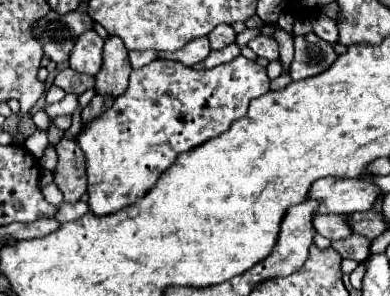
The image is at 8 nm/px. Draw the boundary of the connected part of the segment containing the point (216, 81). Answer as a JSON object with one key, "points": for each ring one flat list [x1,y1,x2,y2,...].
{"points":[[243,55,213,69,193,69,177,61,155,59,149,65,131,71,129,89,125,89,125,93,121,93,121,97,117,97,115,103,101,113,101,117,89,121,89,125,85,125,85,129,77,135,77,145,85,153,91,211,95,215,109,215,135,203,153,187,157,177,173,165,179,153,185,153,229,129,233,121,247,113,253,97,261,97,269,91,269,85,271,79,267,77,267,69]]}

